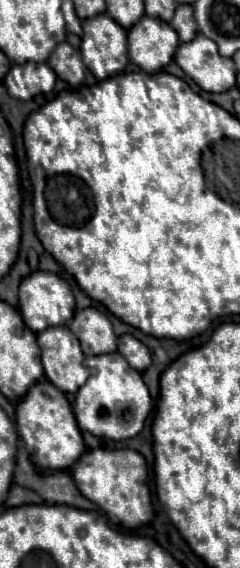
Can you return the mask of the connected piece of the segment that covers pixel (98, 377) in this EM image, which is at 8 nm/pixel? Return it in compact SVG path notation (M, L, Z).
M120 353L86 357L84 367L88 369L88 381L78 389L74 405L74 415L80 429L108 441L126 441L136 437L152 411L152 397L142 381L142 375L132 369Z

